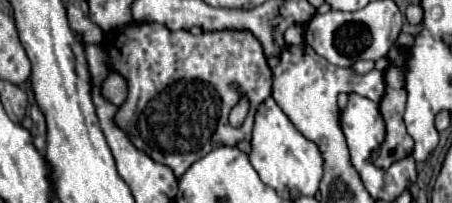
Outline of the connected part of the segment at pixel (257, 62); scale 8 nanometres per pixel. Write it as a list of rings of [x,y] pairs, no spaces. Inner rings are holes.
[[[126,24],[106,34],[102,44],[110,56],[112,70],[128,82],[128,100],[116,114],[118,126],[130,136],[138,150],[172,168],[176,178],[180,178],[196,160],[212,152],[216,146],[236,146],[242,140],[250,140],[254,114],[262,100],[266,100],[272,92],[270,66],[260,42],[248,30],[216,30],[194,36],[188,30],[172,32],[160,24]],[[242,96],[250,102],[250,110],[244,124],[240,128],[232,128],[228,124],[228,114]]]

